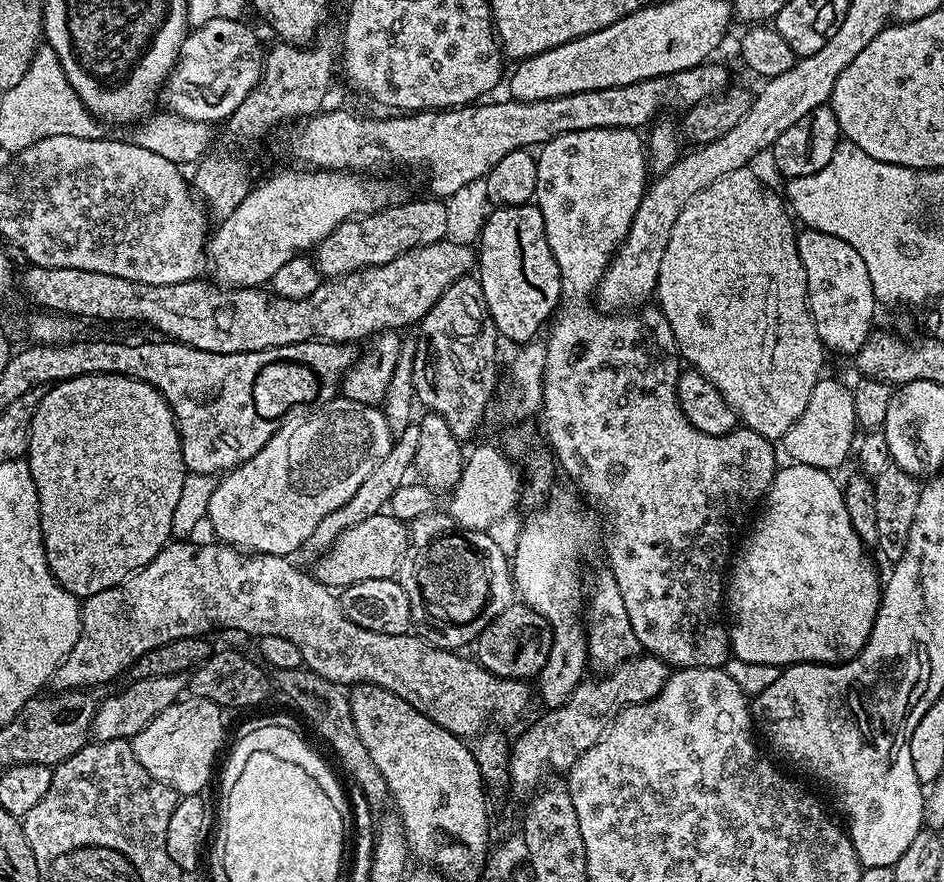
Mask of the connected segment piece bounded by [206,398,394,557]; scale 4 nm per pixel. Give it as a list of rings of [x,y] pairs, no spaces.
[[[343,398],[333,399],[331,402],[325,402],[316,409],[315,412],[309,412],[307,416],[293,416],[284,421],[280,428],[266,442],[266,446],[262,446],[257,452],[251,453],[247,457],[245,464],[240,464],[228,477],[217,483],[214,494],[208,503],[207,523],[212,523],[212,528],[216,531],[215,539],[225,544],[232,545],[233,548],[240,549],[241,552],[249,554],[268,554],[270,556],[287,556],[291,557],[292,552],[296,552],[299,548],[303,549],[308,543],[314,528],[326,514],[338,511],[339,508],[350,498],[354,497],[355,491],[362,486],[366,478],[369,478],[372,471],[383,462],[388,451],[392,448],[394,437],[390,426],[386,426],[386,418],[383,411],[375,404],[363,404],[362,402],[354,402]]]

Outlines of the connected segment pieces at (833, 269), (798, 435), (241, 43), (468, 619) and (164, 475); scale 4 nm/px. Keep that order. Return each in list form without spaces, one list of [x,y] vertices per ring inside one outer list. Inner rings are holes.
[[[804,228],[796,237],[796,245],[806,270],[808,305],[818,338],[825,349],[849,354],[859,352],[874,331],[872,319],[878,309],[866,262],[862,262],[850,242],[842,242],[842,238],[834,238],[834,234],[819,232],[817,228]]]
[[[822,378],[810,393],[810,402],[802,410],[802,418],[786,430],[782,438],[784,452],[789,461],[825,470],[836,470],[854,448],[857,439],[858,423],[855,416],[855,398],[853,393],[838,380]],[[853,439],[853,442],[852,442]]]
[[[243,19],[211,20],[189,31],[179,45],[176,63],[163,89],[164,96],[168,99],[169,113],[186,118],[193,124],[207,125],[208,120],[227,121],[232,112],[242,106],[242,98],[246,98],[246,94],[250,94],[250,90],[254,90],[254,86],[259,82],[265,62],[262,52],[260,56],[259,38],[244,23]],[[196,88],[201,92],[201,96],[196,96]]]
[[[427,512],[408,524],[408,545],[400,560],[398,579],[410,598],[415,627],[420,627],[421,633],[428,632],[424,633],[427,639],[438,648],[464,650],[514,602],[510,556],[488,536],[492,534],[463,529],[440,512]]]
[[[83,376],[51,385],[36,401],[36,409],[30,422],[26,459],[40,503],[40,529],[48,569],[72,596],[87,598],[102,594],[102,590],[110,590],[110,586],[118,586],[127,576],[145,568],[164,549],[164,545],[169,543],[173,535],[174,510],[178,507],[178,498],[182,498],[182,482],[186,469],[176,419],[162,394],[158,394],[154,386],[129,376]]]

